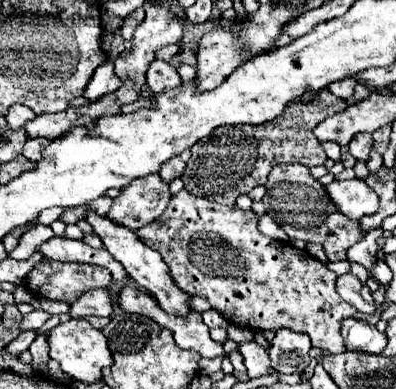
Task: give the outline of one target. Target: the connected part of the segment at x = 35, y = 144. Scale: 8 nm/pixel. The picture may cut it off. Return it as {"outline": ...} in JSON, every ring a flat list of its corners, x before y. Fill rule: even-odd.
{"outline":[[42,137,28,139,26,145,24,145,22,155,24,155,26,159,30,159,30,161,38,161,38,159,42,159,42,149,44,149,46,145,50,145,48,139,42,139]]}

